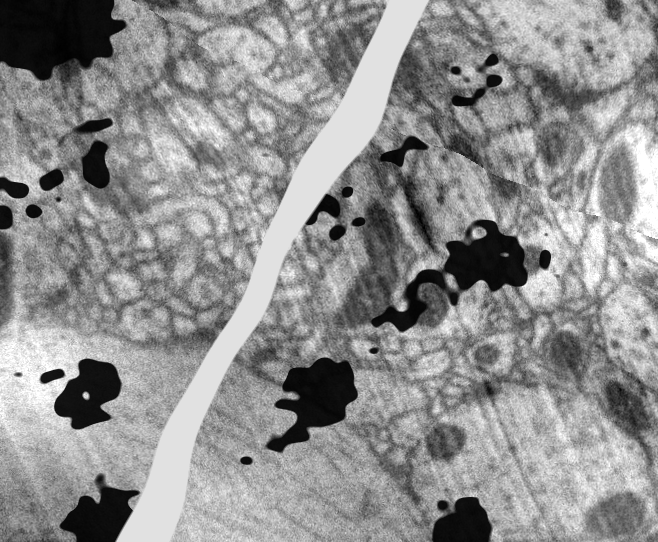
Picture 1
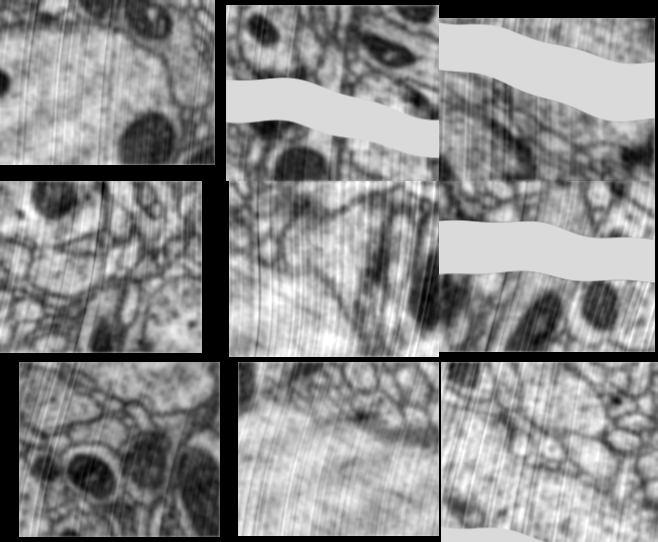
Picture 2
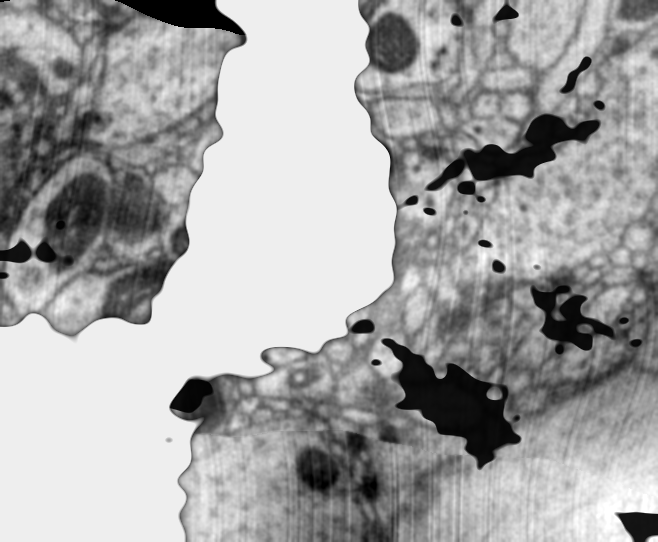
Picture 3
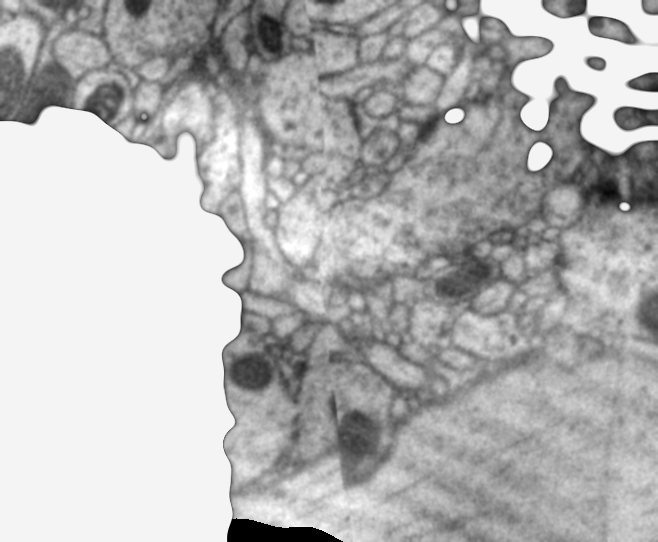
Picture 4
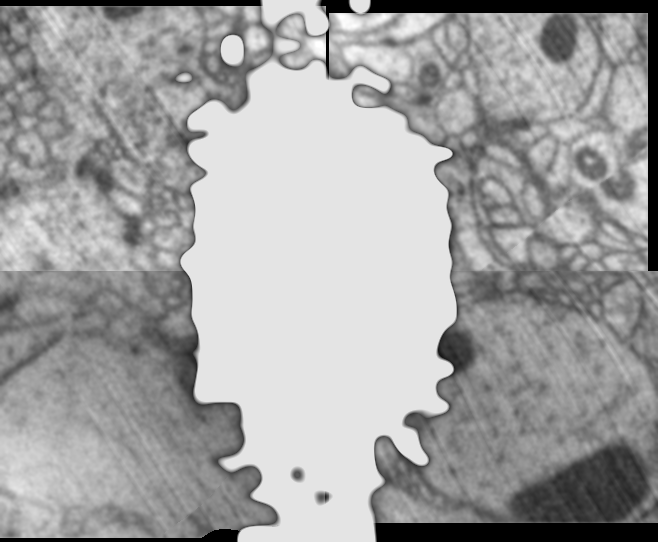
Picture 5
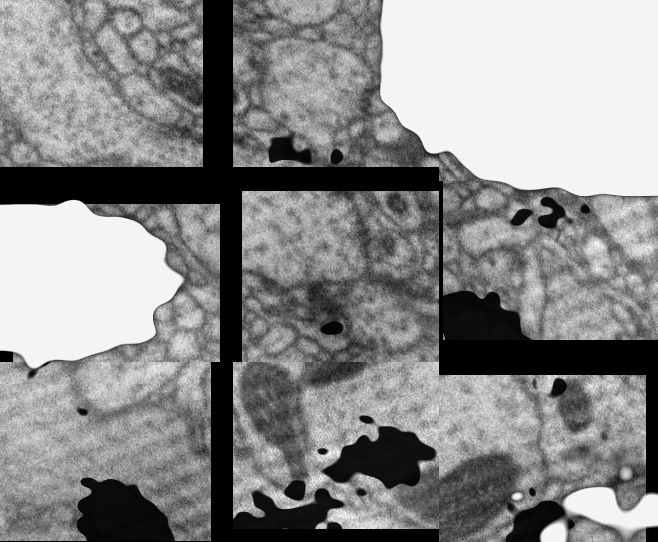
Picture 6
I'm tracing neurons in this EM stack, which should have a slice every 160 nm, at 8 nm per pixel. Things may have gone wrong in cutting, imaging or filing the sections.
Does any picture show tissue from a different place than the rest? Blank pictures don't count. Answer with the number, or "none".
none

